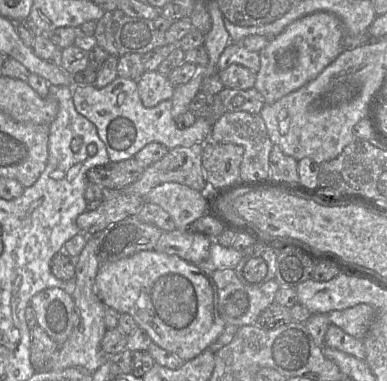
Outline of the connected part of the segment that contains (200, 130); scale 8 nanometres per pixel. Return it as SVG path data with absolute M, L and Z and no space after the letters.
M116 77L108 85L97 89L94 85L77 86L72 89L73 102L77 112L92 122L99 138L104 143L110 162L133 158L144 146L151 142L164 145L167 149L180 146L191 146L208 140L211 122L208 118L199 117L190 127L179 129L171 115L170 99L146 108L143 106L137 80Z

